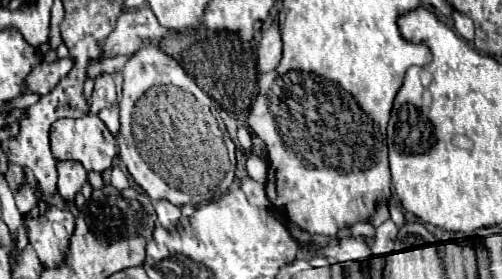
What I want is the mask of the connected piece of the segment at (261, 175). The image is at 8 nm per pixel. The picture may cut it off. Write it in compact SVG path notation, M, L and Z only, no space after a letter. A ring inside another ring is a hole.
M250 154L248 156L248 162L246 162L246 172L252 180L264 184L266 182L266 172L268 172L268 166L264 160L260 160L256 154Z

